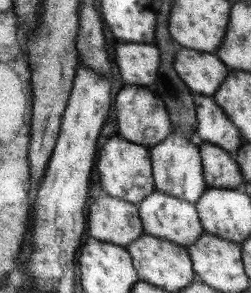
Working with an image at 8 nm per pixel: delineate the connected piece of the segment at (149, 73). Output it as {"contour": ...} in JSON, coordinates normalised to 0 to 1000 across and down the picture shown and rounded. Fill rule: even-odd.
{"contour":[[[494,147],[454,164],[454,201],[498,290],[590,297],[614,283],[629,235],[622,160]]]}

